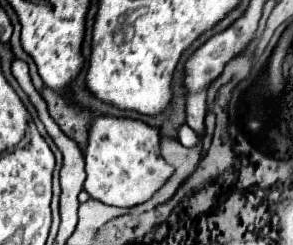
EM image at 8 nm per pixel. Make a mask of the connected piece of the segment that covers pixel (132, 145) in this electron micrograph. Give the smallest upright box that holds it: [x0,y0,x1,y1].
[85,116,173,208]

